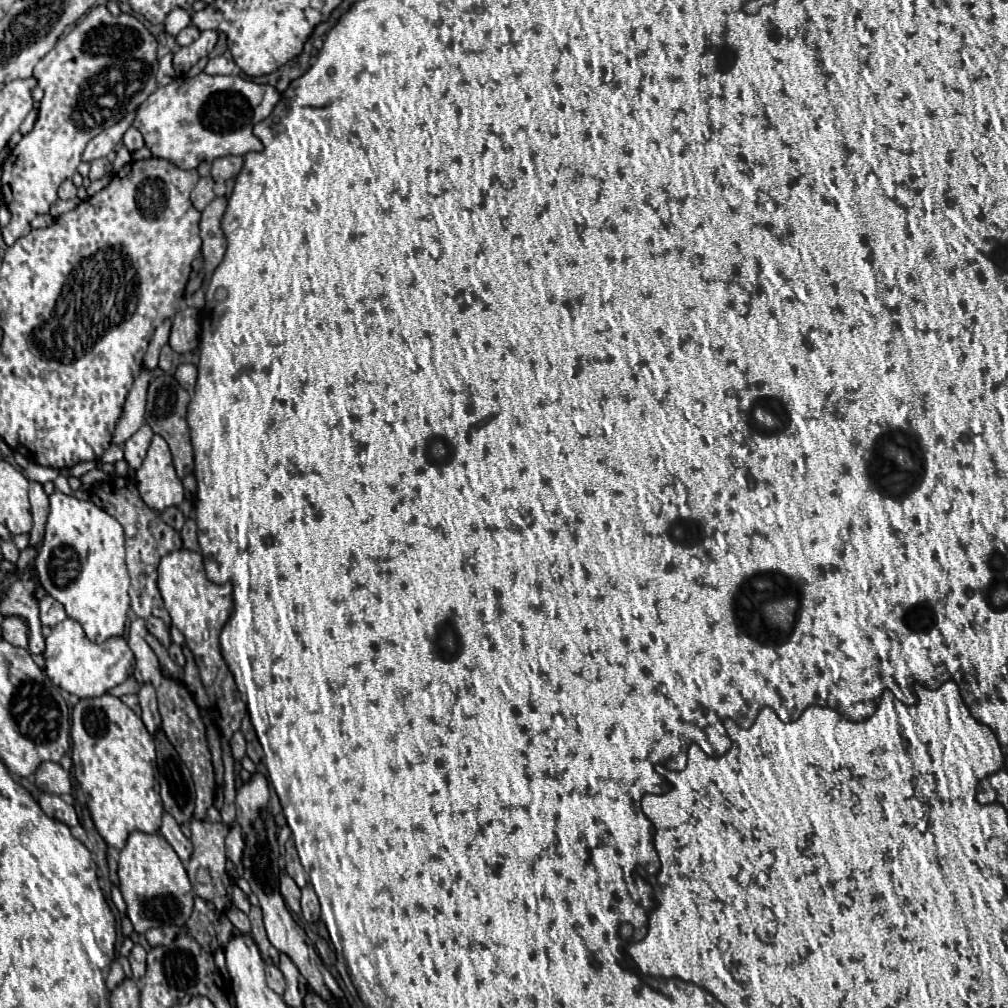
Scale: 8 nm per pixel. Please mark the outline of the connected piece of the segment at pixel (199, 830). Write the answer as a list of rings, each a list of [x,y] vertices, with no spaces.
[[[191,817],[191,843],[193,855],[187,863],[189,881],[193,885],[193,893],[205,901],[211,901],[219,911],[225,911],[231,905],[231,879],[225,871],[225,837],[227,837],[225,823],[209,823],[197,817]]]

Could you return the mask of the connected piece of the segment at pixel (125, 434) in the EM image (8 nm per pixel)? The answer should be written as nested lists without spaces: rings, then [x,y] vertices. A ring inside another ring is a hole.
[[[141,367],[141,373],[137,375],[133,389],[127,395],[127,401],[125,401],[121,419],[115,427],[111,443],[115,443],[115,445],[125,443],[143,425],[143,421],[145,421],[145,417],[143,417],[145,415],[145,395],[147,395],[147,385],[149,385],[151,377],[153,377],[153,371],[147,367]]]

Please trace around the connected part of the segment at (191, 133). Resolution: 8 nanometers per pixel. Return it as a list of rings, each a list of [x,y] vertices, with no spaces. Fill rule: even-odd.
[[[201,73],[197,77],[189,77],[191,83],[175,79],[167,87],[157,87],[137,111],[133,127],[143,133],[145,145],[151,149],[153,157],[167,159],[181,169],[195,169],[201,161],[213,161],[225,155],[245,155],[249,151],[263,151],[263,143],[253,135],[253,121],[263,121],[271,115],[275,103],[279,101],[279,91],[271,85],[257,85],[253,81],[245,81],[235,75],[207,75]]]

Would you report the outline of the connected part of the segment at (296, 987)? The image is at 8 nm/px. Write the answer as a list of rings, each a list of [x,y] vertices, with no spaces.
[[[281,953],[279,969],[281,969],[281,973],[285,975],[285,981],[287,981],[287,989],[283,993],[283,1001],[289,1007],[301,1007],[305,991],[307,991],[307,981],[303,979],[303,975],[295,967],[295,963],[285,953]]]

